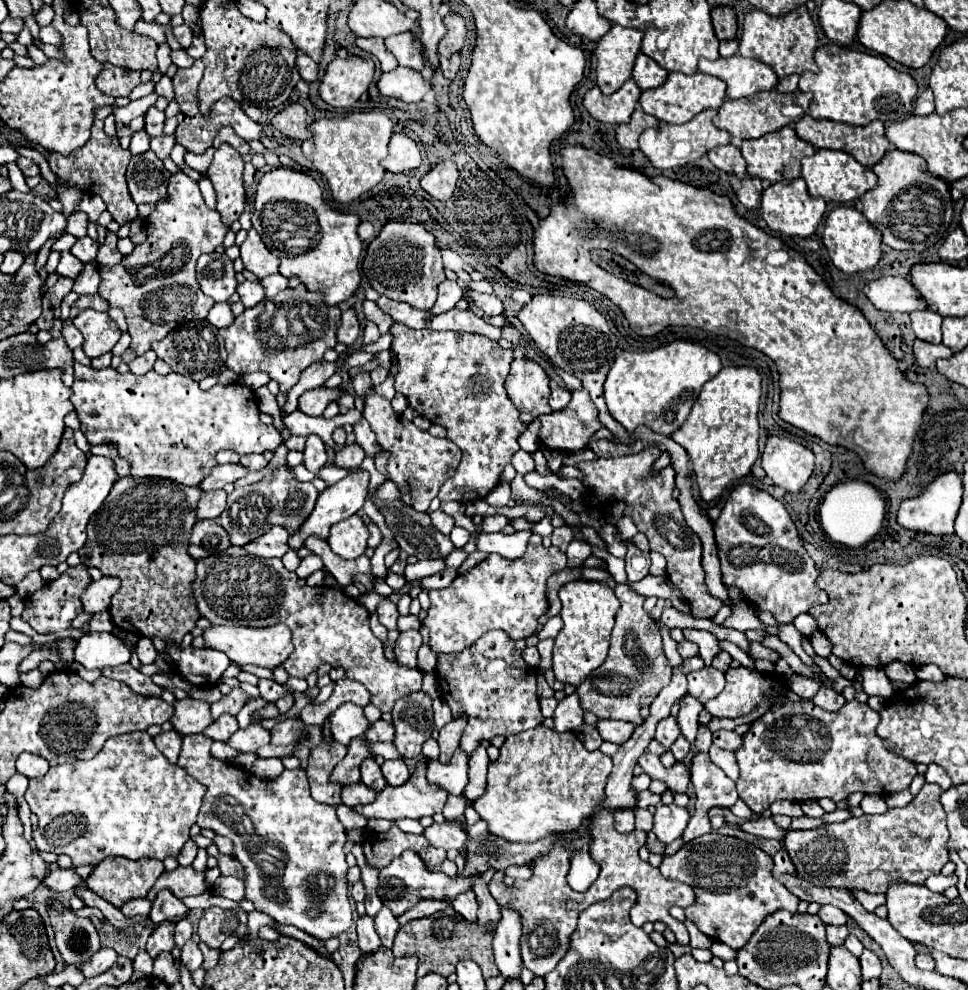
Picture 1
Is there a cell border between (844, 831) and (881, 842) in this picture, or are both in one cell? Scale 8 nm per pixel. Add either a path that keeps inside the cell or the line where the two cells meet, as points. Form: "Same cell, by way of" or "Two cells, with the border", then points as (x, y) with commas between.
Same cell, by way of (853, 842), (880, 843)

